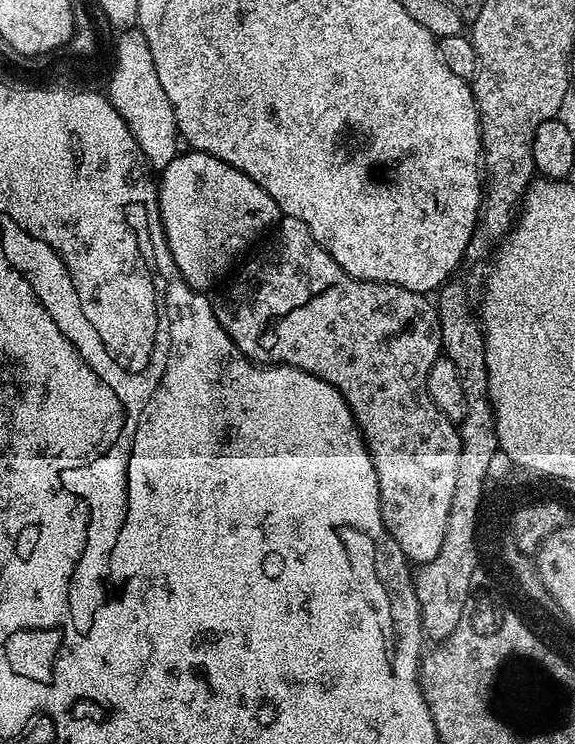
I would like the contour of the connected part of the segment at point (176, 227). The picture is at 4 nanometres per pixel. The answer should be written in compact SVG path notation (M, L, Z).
M195 150L178 154L158 180L160 221L174 266L191 288L208 287L251 246L264 231L281 219L279 206L246 174L213 156Z

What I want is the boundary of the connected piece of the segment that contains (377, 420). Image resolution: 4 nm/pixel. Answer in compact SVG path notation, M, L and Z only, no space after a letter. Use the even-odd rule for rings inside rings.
M284 216L275 225L276 237L272 245L261 254L257 260L252 260L244 268L244 273L225 290L220 296L220 301L215 301L216 317L230 334L234 346L242 350L242 354L257 364L289 364L298 370L306 370L322 382L330 382L346 398L350 410L354 414L357 426L364 436L364 442L368 446L368 453L374 462L374 470L378 474L378 490L380 491L380 509L382 510L382 522L388 533L398 542L402 554L413 565L419 566L438 558L438 550L442 550L442 538L446 538L446 522L450 522L450 502L454 502L454 485L458 482L458 454L460 453L460 429L450 418L446 416L434 404L427 392L427 375L437 359L442 356L440 342L440 314L436 310L435 303L425 293L406 290L402 286L393 284L375 284L369 280L359 280L342 270L334 258L322 245L312 237L306 222L302 222L293 216Z

